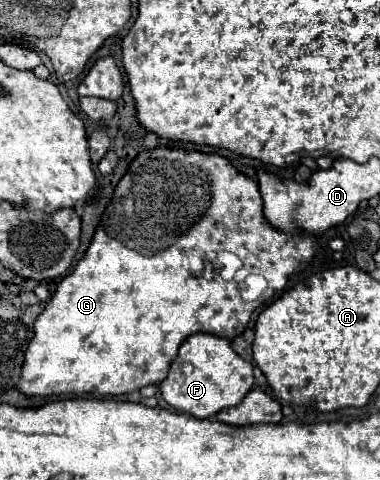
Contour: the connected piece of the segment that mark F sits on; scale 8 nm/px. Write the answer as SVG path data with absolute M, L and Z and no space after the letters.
M194 334L180 346L168 378L160 382L160 392L174 410L194 418L210 418L244 400L254 386L252 370L254 366L232 350L230 340L210 334Z

